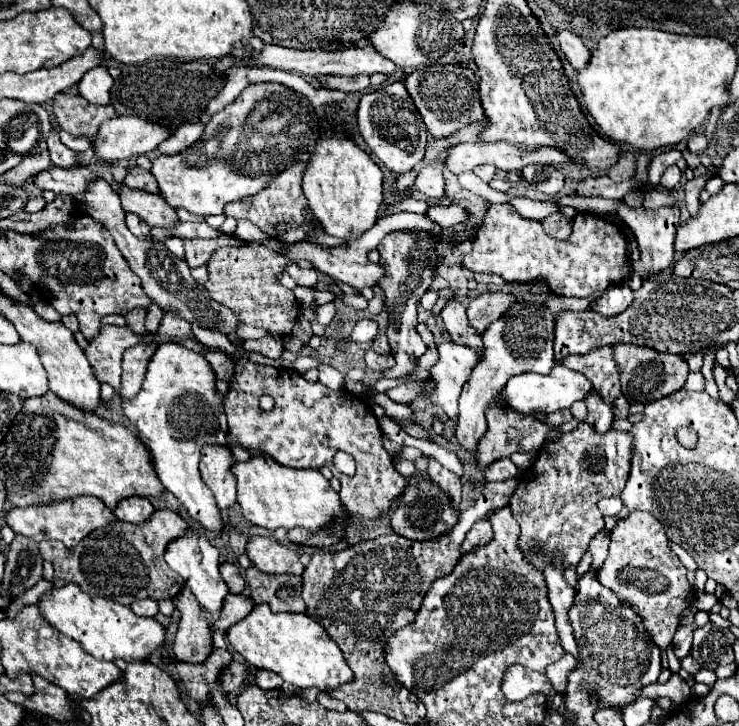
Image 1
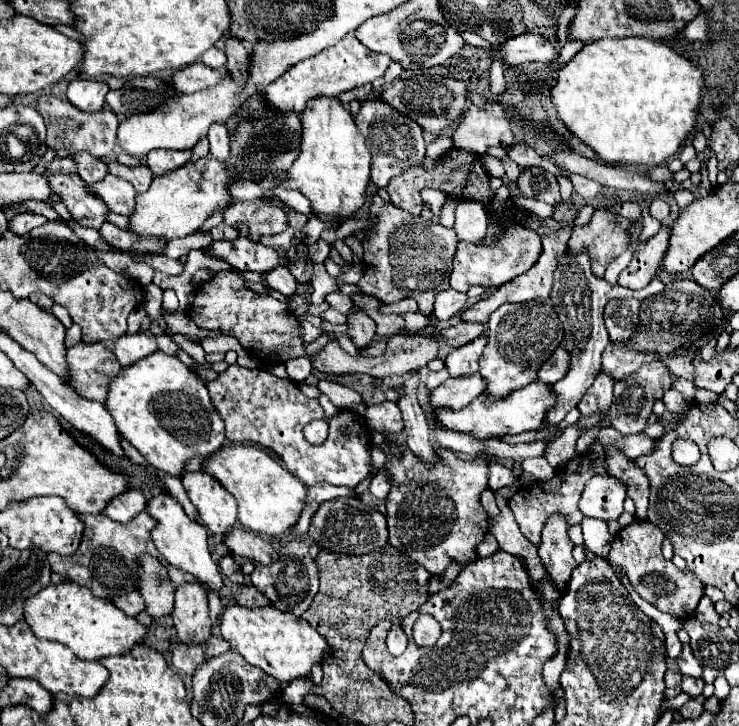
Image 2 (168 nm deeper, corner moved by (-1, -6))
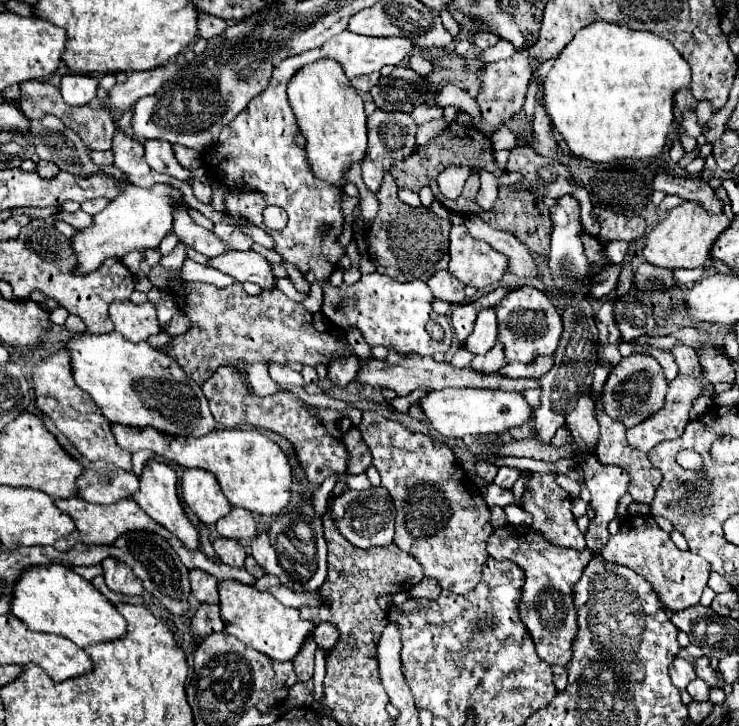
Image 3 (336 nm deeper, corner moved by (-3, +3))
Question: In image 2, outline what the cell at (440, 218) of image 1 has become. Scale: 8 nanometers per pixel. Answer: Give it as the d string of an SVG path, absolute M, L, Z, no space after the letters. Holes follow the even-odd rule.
M463 199L455 209L455 233L459 241L479 243L487 233L487 213L479 201Z

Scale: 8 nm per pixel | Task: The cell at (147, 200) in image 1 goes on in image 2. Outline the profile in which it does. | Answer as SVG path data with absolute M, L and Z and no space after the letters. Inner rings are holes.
M107 175L101 183L91 183L89 187L93 187L93 191L97 191L97 195L101 195L101 199L105 199L105 203L109 203L109 209L113 213L121 213L131 217L135 211L135 189L131 183L117 179L113 175Z

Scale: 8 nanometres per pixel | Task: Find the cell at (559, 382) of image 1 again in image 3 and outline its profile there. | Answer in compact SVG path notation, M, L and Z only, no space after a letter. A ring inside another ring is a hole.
M443 388L429 390L427 396L417 400L431 430L445 438L463 438L473 434L499 434L511 426L521 426L531 414L531 406L523 400L521 392L505 390L479 390L479 388Z

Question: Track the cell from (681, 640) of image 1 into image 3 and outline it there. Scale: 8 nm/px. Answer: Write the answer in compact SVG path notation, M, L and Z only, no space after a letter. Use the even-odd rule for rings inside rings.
M701 656L695 660L695 672L701 680L705 680L711 688L723 688L723 680L719 678L719 674L711 668L709 664L709 658L707 656Z

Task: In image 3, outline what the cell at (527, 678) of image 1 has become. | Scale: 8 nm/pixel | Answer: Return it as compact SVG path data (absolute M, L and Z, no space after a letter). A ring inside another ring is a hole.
M529 526L495 528L487 538L487 552L495 560L511 560L525 572L525 584L519 600L519 618L525 624L537 654L547 664L565 666L571 660L571 644L577 638L577 608L573 604L573 586L579 582L591 558L599 556L589 548L575 550L545 540Z

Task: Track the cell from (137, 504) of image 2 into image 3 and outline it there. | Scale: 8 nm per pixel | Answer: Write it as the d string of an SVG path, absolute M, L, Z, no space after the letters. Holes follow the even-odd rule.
M89 462L77 478L77 496L93 504L111 504L139 490L139 478L109 462Z

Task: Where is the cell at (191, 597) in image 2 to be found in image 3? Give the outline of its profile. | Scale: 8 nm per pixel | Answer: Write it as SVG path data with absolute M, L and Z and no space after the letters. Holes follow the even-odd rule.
M191 570L189 582L191 582L191 590L199 602L211 602L211 604L219 602L217 580L211 574L207 574L203 570Z

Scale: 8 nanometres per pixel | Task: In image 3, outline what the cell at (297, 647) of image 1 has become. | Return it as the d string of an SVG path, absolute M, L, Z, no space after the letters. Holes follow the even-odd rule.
M221 580L219 582L219 608L221 620L225 622L225 632L241 640L243 644L255 648L261 654L267 654L273 660L293 660L301 650L305 638L315 628L313 622L303 620L299 610L283 606L277 598L267 592L261 592L253 586L241 584L237 580Z

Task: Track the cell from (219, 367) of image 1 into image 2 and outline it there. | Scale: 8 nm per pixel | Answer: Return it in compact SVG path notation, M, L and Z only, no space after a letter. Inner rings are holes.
M165 335L157 336L156 342L158 349L167 353L168 355L176 356L179 351L181 351L181 347L176 344L170 337Z

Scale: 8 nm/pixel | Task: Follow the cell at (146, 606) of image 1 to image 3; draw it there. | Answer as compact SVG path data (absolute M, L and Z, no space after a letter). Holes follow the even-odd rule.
M105 558L101 566L103 566L103 572L105 572L103 574L105 584L109 586L109 590L121 592L121 594L127 594L127 596L135 596L135 594L143 592L139 578L133 574L133 570L125 562L119 562L115 558Z

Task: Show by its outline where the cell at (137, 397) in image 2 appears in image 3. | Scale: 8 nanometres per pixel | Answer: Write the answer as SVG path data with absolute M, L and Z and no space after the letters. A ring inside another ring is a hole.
M85 332L71 336L63 342L63 348L69 352L75 384L89 394L109 422L139 428L153 426L161 432L181 436L203 436L215 428L201 386L195 386L195 382L179 370L179 364L175 364L173 358L159 354L159 350L151 348L147 342L127 342L119 332Z

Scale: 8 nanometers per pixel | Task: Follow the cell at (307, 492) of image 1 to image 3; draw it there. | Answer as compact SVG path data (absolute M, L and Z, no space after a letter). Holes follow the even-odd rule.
M111 426L117 444L127 450L127 452L137 452L140 450L153 450L161 460L171 460L183 468L201 468L211 472L225 498L231 502L231 506L239 506L249 510L251 514L261 514L261 516L277 516L281 514L291 498L291 466L287 462L287 456L283 454L283 450L265 434L257 432L255 428L223 428L223 430L211 430L209 434L195 438L195 436L173 436L173 434L163 434L151 426L147 428L137 428L137 426Z

